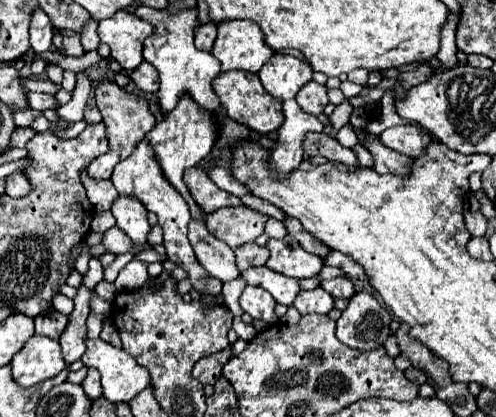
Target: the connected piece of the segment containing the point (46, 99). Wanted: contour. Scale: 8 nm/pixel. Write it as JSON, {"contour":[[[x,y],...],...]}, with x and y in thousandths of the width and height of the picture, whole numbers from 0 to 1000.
{"contour":[[[56,223],[56,252],[65,261],[89,266],[89,261],[109,261],[109,233],[93,228],[93,223]]]}

